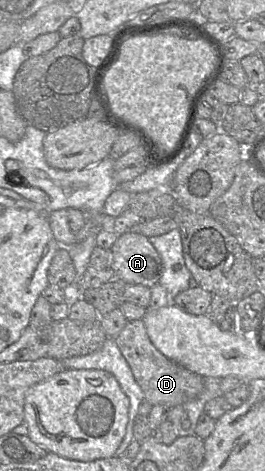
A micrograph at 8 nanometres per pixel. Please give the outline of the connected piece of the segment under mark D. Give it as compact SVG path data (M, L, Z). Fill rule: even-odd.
M142 320L128 322L114 339L142 389L144 399L150 404L172 408L196 398L202 392L204 378L164 356L150 341Z

